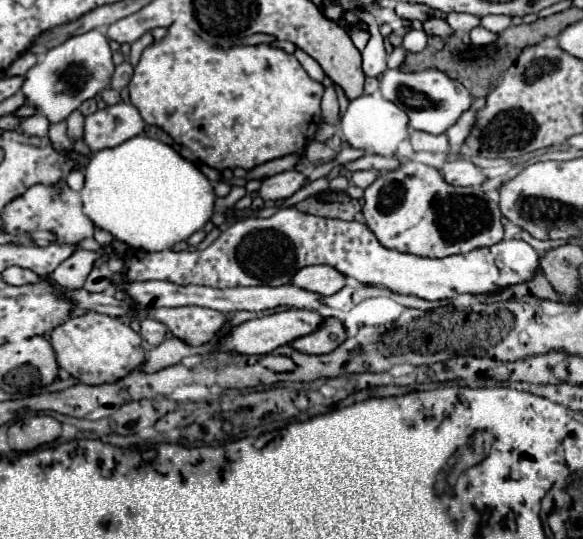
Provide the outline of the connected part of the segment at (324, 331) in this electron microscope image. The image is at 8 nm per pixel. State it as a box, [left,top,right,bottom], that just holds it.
[290,317,346,355]

